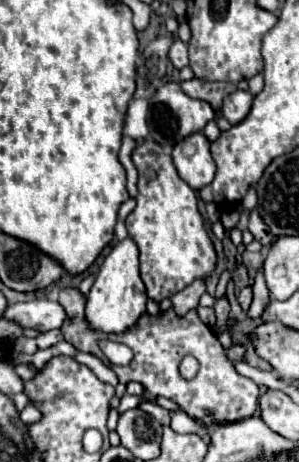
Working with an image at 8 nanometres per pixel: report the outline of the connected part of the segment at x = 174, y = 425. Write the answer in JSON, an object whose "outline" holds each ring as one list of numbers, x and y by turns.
{"outline":[[170,412,170,426,171,428,178,433,188,434,188,433,197,433,202,434,202,438,206,442,210,442,210,436,208,436,208,429,194,423,192,419,184,412]]}

